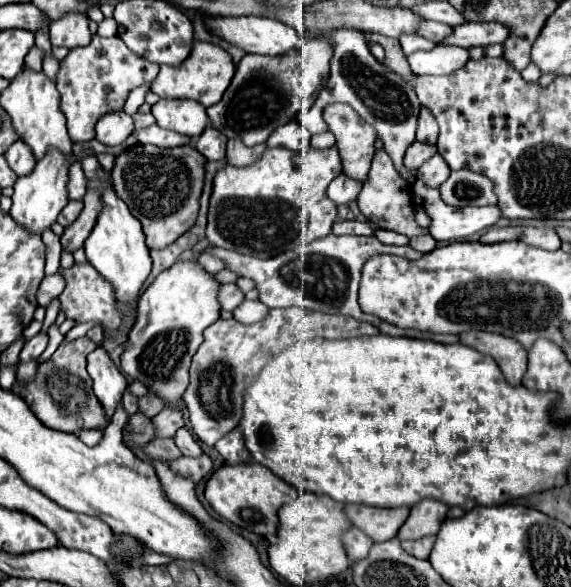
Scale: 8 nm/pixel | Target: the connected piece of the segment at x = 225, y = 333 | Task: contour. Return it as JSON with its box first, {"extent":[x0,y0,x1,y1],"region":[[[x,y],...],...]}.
{"extent":[183,308,379,446],"region":[[[277,308],[269,310],[267,318],[257,324],[241,324],[235,318],[217,320],[213,326],[205,330],[205,342],[193,356],[191,362],[191,380],[183,394],[183,400],[189,408],[191,430],[197,434],[201,442],[213,446],[221,436],[239,426],[243,392],[253,382],[253,376],[281,350],[285,350],[293,342],[307,342],[313,338],[351,338],[351,336],[371,336],[379,334],[375,326],[345,320],[341,316],[327,316],[321,312],[305,312],[299,308]]]}

